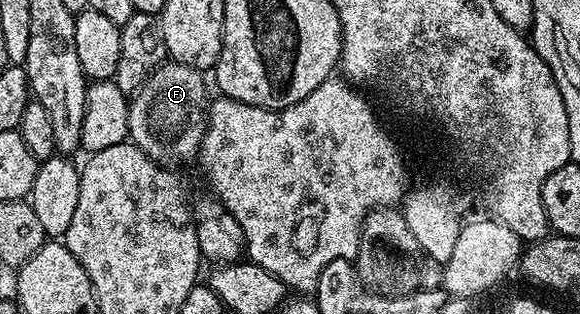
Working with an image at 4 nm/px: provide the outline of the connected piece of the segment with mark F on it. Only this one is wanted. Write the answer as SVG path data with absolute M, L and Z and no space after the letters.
M165 61L128 104L128 139L161 165L176 165L187 159L195 160L200 154L204 131L208 127L210 94L204 84L205 72L190 65Z

